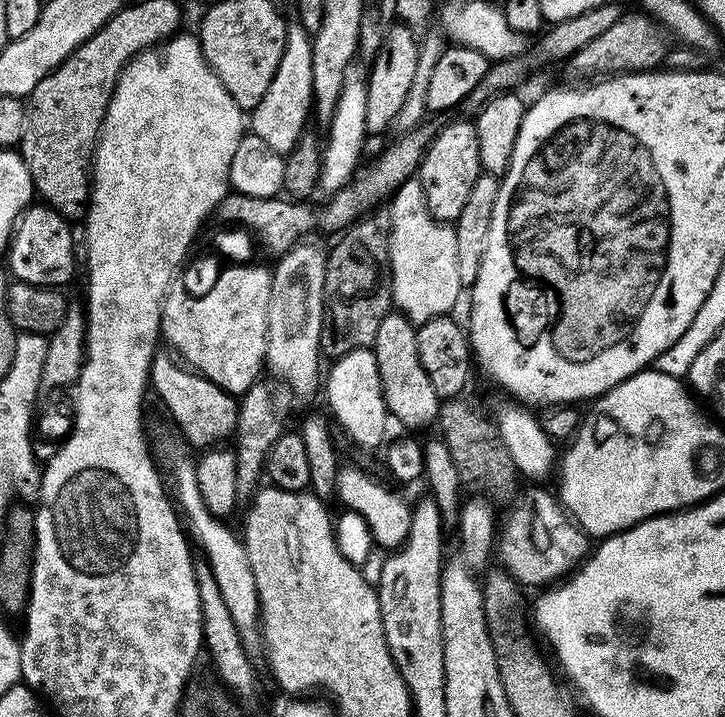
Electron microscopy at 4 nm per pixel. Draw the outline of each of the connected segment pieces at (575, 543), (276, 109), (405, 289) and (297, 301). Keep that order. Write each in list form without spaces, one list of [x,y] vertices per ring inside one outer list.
[[[544,486],[528,487],[532,488],[526,489],[524,493],[521,491],[520,500],[513,499],[512,509],[505,516],[503,513],[494,552],[498,558],[500,555],[499,567],[509,572],[517,584],[552,586],[561,578],[575,572],[588,559],[590,537],[568,515],[553,493],[551,496]]]
[[[299,18],[287,21],[288,29],[284,35],[284,49],[282,50],[282,62],[278,62],[278,70],[266,86],[266,94],[250,110],[251,135],[262,138],[270,150],[287,154],[294,150],[294,142],[306,131],[304,124],[310,120],[313,111],[312,87],[314,86],[314,50],[312,49],[312,36],[302,26]]]
[[[419,179],[407,180],[390,197],[392,229],[386,261],[392,271],[392,302],[407,320],[419,326],[435,316],[447,316],[460,296],[460,240],[451,223],[435,220],[426,206]]]
[[[301,242],[294,245],[286,255],[275,261],[276,268],[271,269],[272,293],[270,294],[270,310],[268,311],[268,355],[266,357],[267,371],[272,371],[280,380],[288,383],[288,388],[300,400],[308,400],[316,392],[316,387],[322,384],[322,368],[320,372],[320,335],[326,324],[326,293],[327,255],[325,249],[320,249],[312,242]]]

